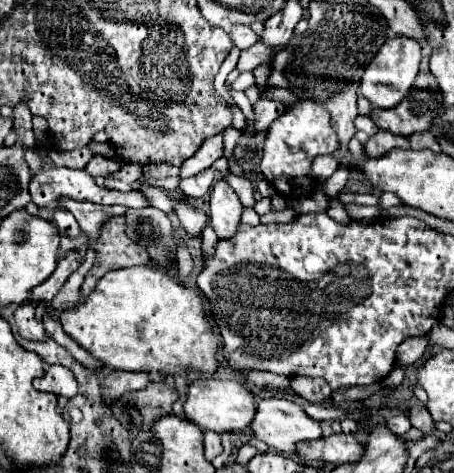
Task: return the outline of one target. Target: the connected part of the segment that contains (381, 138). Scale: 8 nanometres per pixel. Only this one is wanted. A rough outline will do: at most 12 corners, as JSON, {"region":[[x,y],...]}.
{"region":[[377,131],[369,137],[369,157],[387,155],[393,149],[409,149],[409,139]]}

